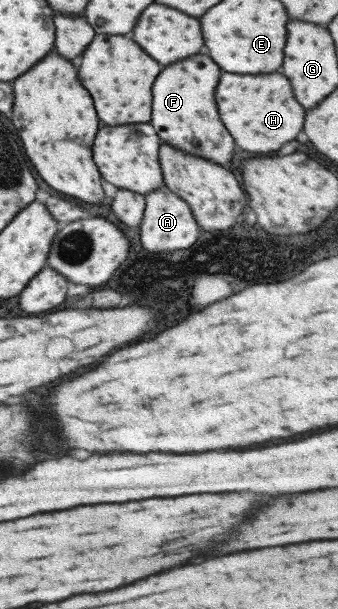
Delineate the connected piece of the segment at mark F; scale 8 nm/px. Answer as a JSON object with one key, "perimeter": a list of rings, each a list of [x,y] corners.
{"perimeter":[[[200,53],[178,62],[180,64],[164,68],[152,84],[150,126],[164,144],[225,167],[226,162],[232,158],[234,142],[224,130],[214,104],[214,88],[220,70],[208,56]]]}

